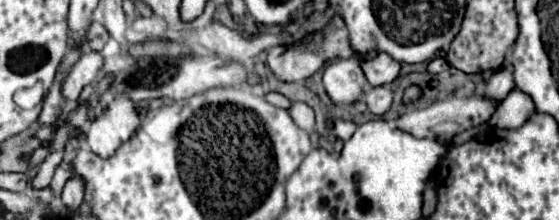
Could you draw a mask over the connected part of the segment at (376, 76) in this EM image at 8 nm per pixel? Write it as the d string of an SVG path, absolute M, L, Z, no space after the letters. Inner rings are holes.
M378 53L376 59L362 61L360 63L366 79L370 85L380 87L380 85L390 85L398 75L400 75L400 63L394 61L386 53Z

